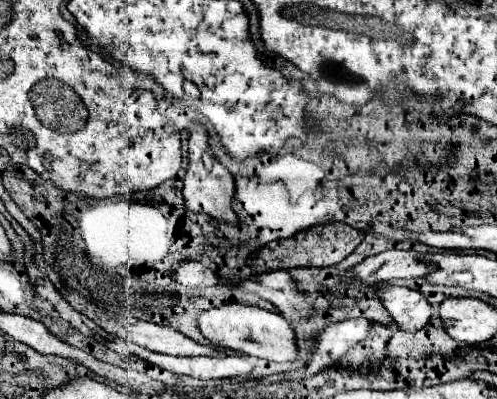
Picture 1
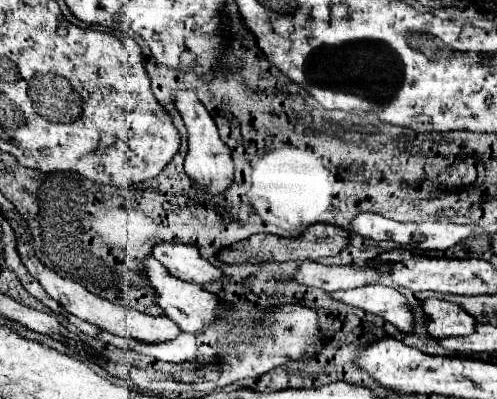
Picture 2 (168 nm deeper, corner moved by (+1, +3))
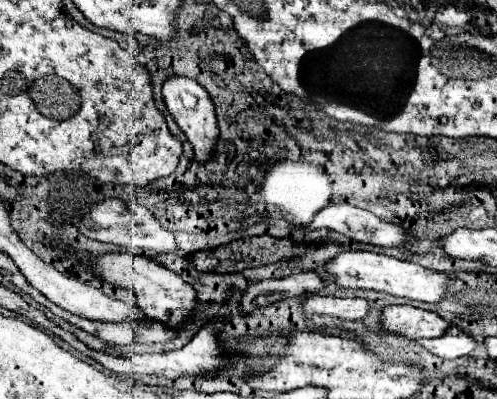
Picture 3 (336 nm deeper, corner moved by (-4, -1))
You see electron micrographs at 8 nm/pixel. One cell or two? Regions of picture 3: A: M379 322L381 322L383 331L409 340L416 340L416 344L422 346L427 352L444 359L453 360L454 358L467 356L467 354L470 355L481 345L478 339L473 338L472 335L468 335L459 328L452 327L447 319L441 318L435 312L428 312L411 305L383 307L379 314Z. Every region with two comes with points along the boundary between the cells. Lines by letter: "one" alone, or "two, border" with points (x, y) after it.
A: two, border (450, 325), (442, 335), (415, 339)

